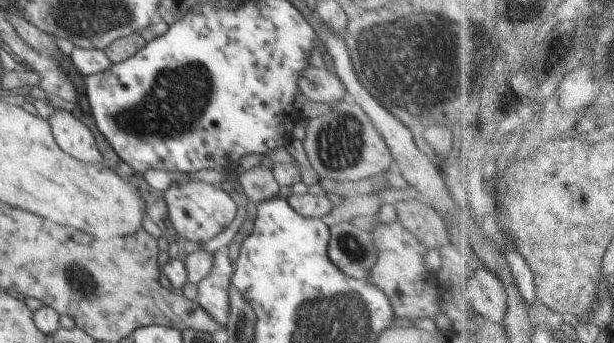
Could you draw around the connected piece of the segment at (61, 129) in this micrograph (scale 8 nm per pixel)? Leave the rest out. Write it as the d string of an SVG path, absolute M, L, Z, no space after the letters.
M64 109L56 111L48 119L57 145L81 161L102 163L104 157L97 148L95 137L89 127Z

